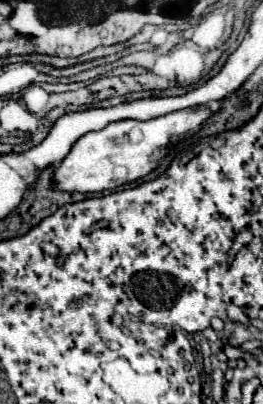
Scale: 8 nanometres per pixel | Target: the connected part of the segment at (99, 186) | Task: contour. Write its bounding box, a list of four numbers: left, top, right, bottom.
[52,107,210,193]

